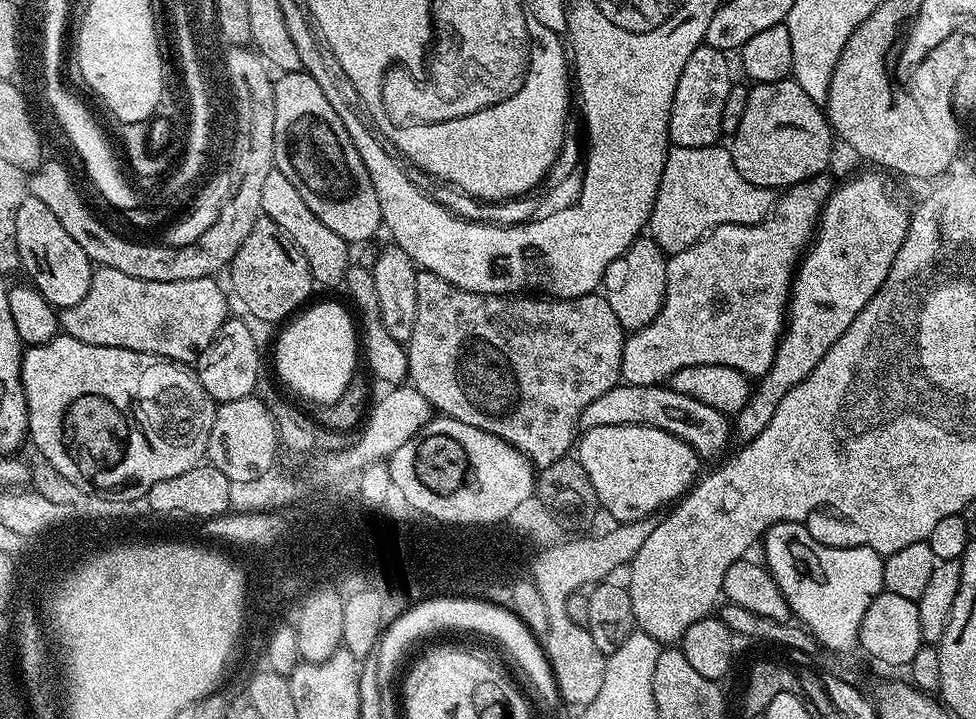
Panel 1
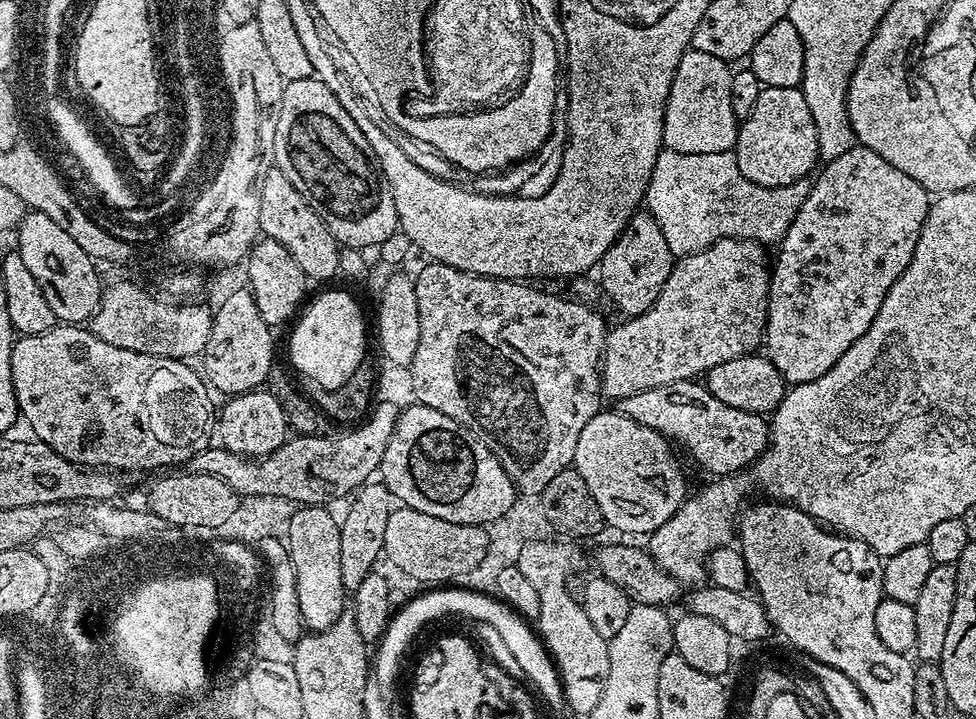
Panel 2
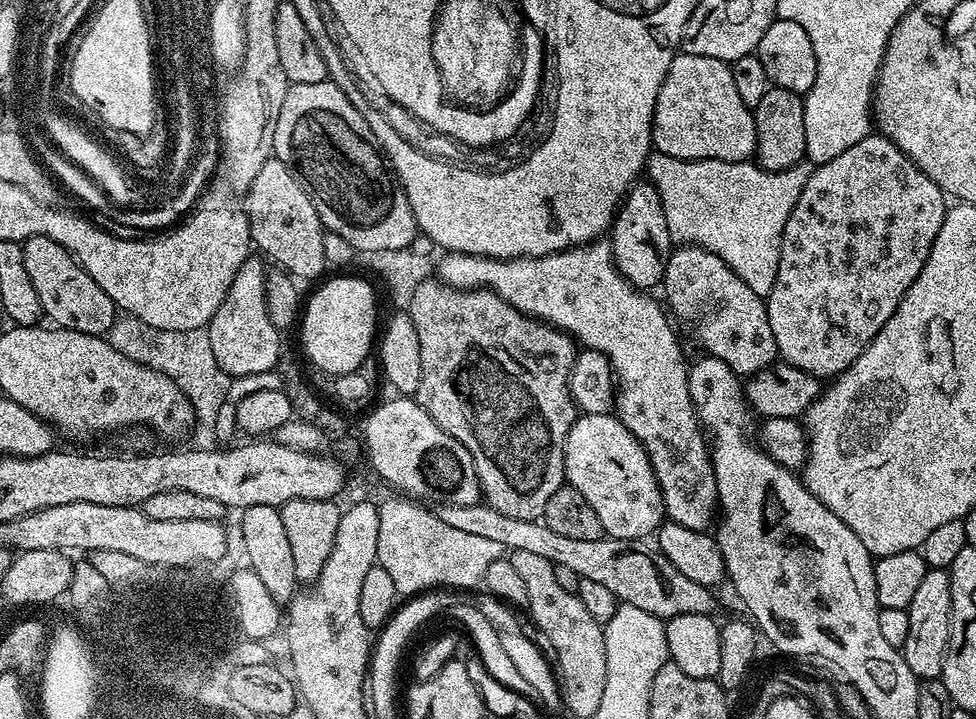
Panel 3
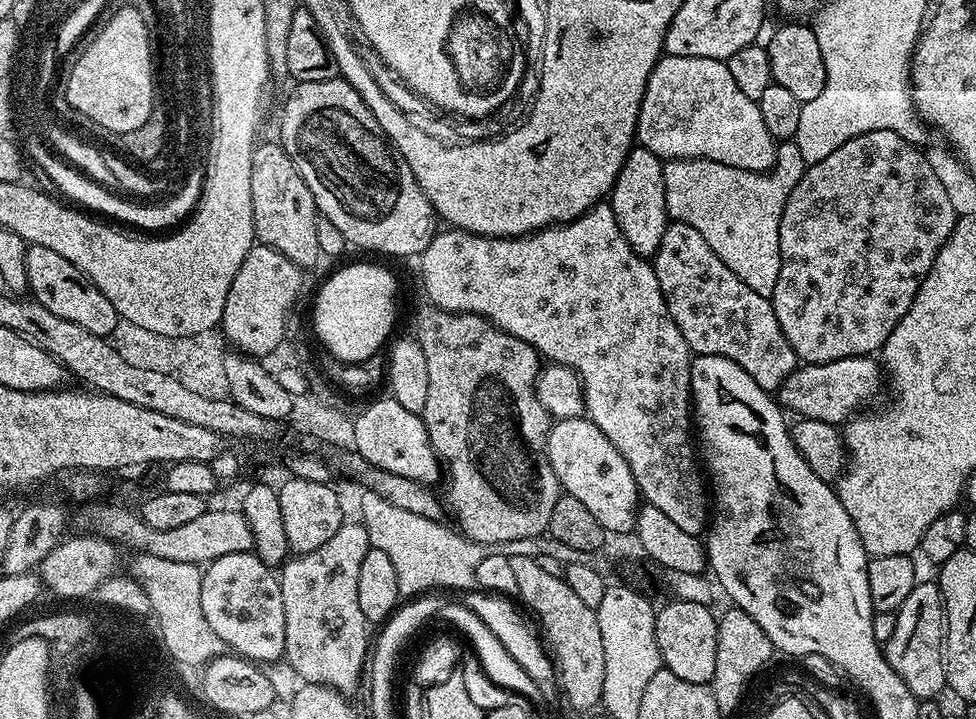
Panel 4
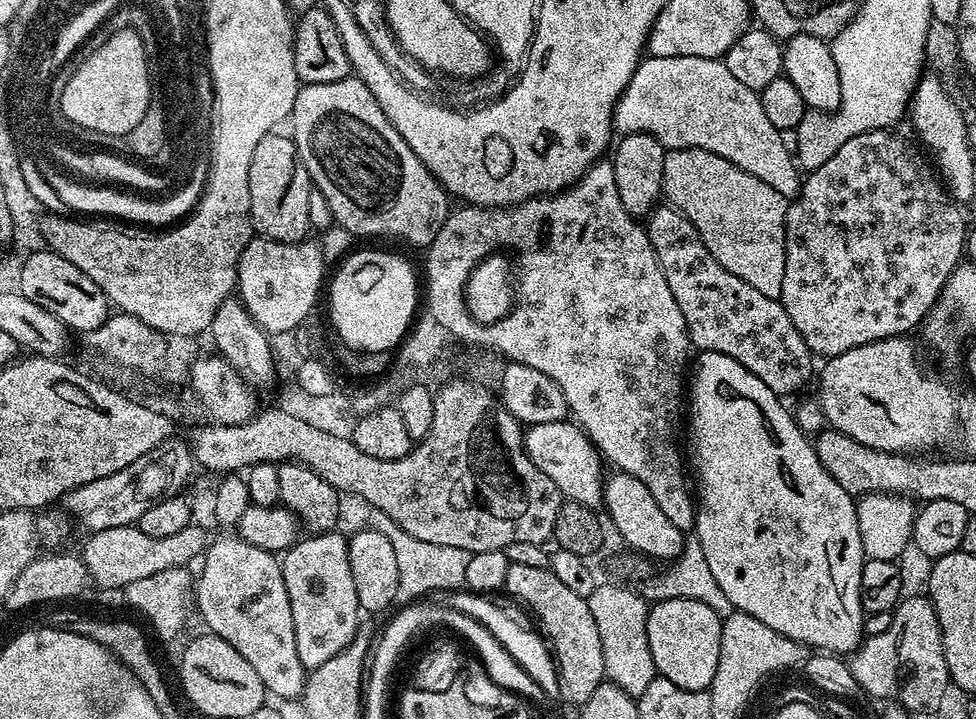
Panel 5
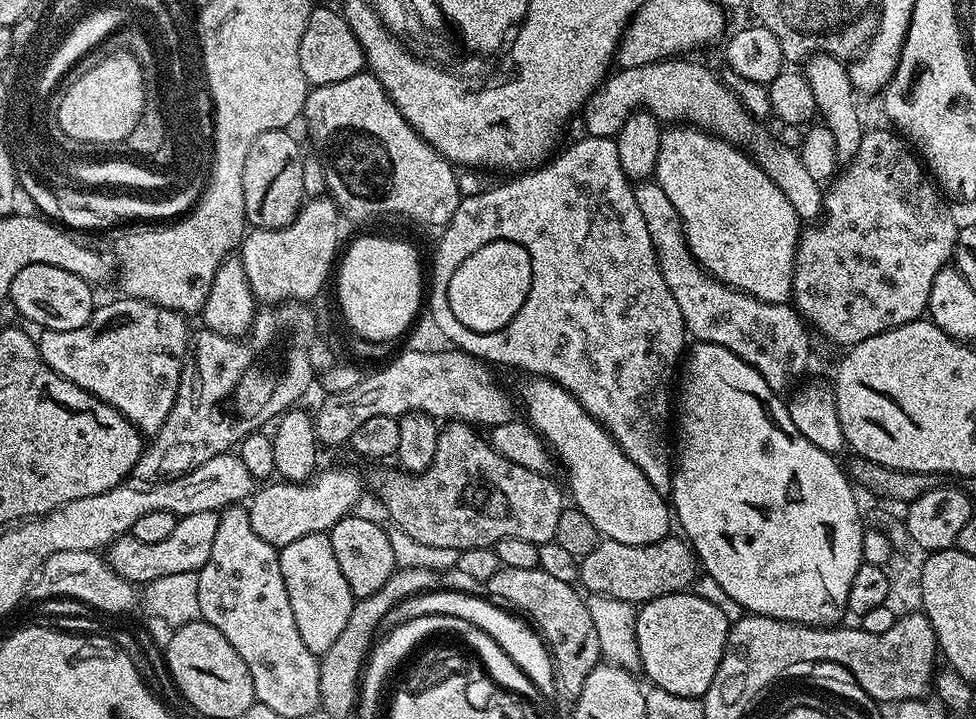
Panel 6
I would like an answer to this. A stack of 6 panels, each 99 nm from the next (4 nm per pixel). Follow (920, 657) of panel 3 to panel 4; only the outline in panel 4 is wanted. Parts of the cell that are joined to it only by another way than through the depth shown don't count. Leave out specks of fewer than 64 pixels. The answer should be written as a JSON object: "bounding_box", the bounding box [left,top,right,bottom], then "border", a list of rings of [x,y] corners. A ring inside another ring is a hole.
{"bounding_box":[883,583,948,701],"border":[[[939,583],[916,584],[895,613],[894,634],[890,634],[888,643],[883,645],[884,657],[890,662],[894,674],[906,682],[910,694],[914,694],[917,701],[936,700],[948,683],[944,669],[946,621]]]}

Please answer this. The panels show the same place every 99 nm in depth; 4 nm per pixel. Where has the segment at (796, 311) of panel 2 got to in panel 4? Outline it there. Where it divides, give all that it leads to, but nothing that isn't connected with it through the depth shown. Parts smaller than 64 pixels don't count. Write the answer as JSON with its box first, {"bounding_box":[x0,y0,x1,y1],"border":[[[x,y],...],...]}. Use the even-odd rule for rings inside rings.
{"bounding_box":[770,130,958,364],"border":[[[874,130],[870,134],[850,138],[846,146],[838,146],[838,150],[822,158],[822,162],[805,167],[798,186],[794,186],[786,202],[786,210],[782,210],[782,222],[778,226],[780,247],[778,286],[774,286],[774,294],[770,297],[774,318],[778,318],[782,334],[786,334],[786,340],[790,342],[790,346],[794,346],[797,361],[806,364],[825,364],[838,362],[842,358],[872,356],[879,353],[888,341],[888,335],[894,330],[894,326],[898,326],[898,322],[910,310],[930,266],[934,266],[934,258],[938,258],[938,250],[942,250],[942,246],[950,238],[958,219],[956,204],[952,201],[947,186],[940,181],[935,166],[920,152],[923,151],[917,145],[906,142],[896,132]]]}

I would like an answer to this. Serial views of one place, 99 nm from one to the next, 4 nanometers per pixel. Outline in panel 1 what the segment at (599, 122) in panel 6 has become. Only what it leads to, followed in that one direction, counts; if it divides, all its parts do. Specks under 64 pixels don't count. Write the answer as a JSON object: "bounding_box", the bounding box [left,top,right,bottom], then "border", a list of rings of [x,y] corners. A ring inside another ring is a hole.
{"bounding_box":[668,46,734,147],"border":[[[707,46],[698,47],[690,54],[682,78],[678,78],[678,90],[674,90],[670,110],[668,138],[675,147],[710,146],[721,139],[722,106],[726,106],[726,94],[730,94],[734,83],[728,60],[725,53]]]}

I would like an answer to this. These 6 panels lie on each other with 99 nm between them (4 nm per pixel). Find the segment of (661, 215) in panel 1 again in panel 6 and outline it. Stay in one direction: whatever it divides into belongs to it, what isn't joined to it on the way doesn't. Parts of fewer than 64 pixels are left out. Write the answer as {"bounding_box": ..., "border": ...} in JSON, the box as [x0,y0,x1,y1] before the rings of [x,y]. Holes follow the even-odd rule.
{"bounding_box":[654,126,802,304],"border":[[[668,126],[660,133],[654,179],[666,190],[670,202],[674,202],[674,210],[678,210],[684,223],[684,237],[690,250],[711,276],[762,302],[787,304],[791,301],[796,243],[800,241],[802,221],[794,206],[786,202],[786,194],[770,182],[745,149],[695,126]]]}

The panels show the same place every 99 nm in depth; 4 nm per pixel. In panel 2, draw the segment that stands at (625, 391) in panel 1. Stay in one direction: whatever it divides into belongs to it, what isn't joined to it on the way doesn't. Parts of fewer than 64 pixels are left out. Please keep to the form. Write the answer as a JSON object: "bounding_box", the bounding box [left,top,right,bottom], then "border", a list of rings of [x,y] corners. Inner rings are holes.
{"bounding_box":[618,380,769,478],"border":[[[675,380],[666,386],[654,386],[638,394],[630,394],[630,398],[619,401],[618,408],[626,418],[660,433],[673,445],[681,444],[693,462],[702,471],[709,472],[708,476],[712,478],[741,472],[756,462],[769,446],[769,421],[765,417],[746,410],[737,410],[734,406],[726,406],[726,402],[718,402],[718,398],[710,394],[707,386],[696,380]]]}

